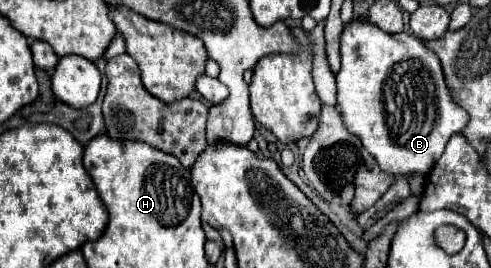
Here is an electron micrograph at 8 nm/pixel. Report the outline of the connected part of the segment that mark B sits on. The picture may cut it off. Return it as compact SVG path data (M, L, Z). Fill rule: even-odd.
M365 20L353 22L341 34L341 70L337 72L337 110L341 114L345 128L361 140L363 148L377 160L379 168L395 176L411 172L427 174L431 166L435 166L437 160L441 158L449 138L453 134L463 132L469 122L467 112L461 106L457 106L451 96L439 58L433 52L429 52L419 38L407 32L387 34L375 28L373 24L367 24ZM387 78L389 78L389 90L397 90L397 116L387 112L387 102L383 94Z

